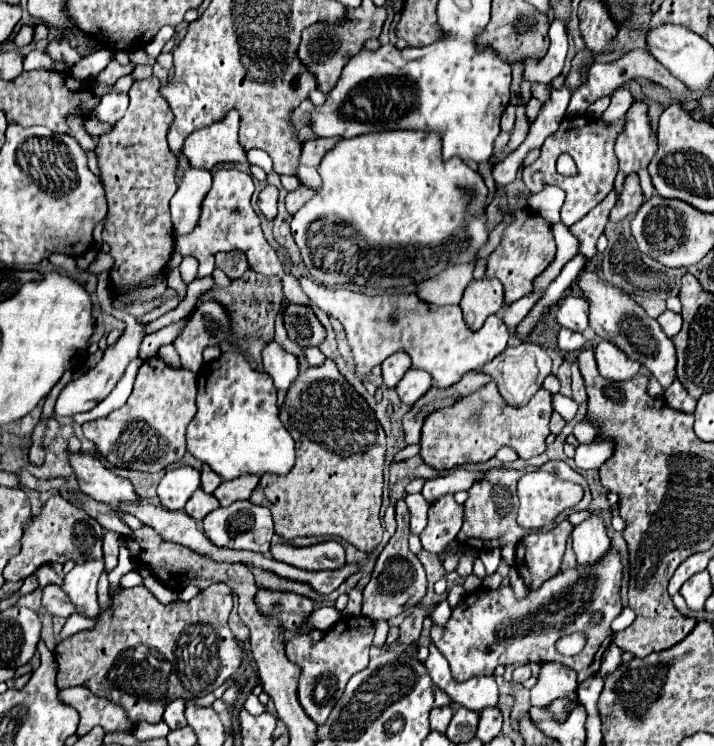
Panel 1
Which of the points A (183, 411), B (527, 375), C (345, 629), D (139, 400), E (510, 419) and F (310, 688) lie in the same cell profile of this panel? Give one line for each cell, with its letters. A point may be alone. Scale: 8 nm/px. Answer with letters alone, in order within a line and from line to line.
A D
B
C F
E

